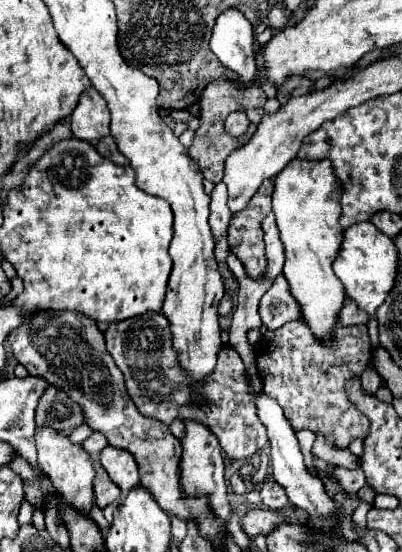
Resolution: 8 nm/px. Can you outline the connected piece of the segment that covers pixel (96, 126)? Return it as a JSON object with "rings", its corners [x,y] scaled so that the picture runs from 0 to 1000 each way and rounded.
{"rings":[[[214,159],[199,170],[199,185],[174,210],[179,239],[189,250],[214,257],[239,257],[249,246],[274,243],[274,203],[264,181],[239,159]]]}

